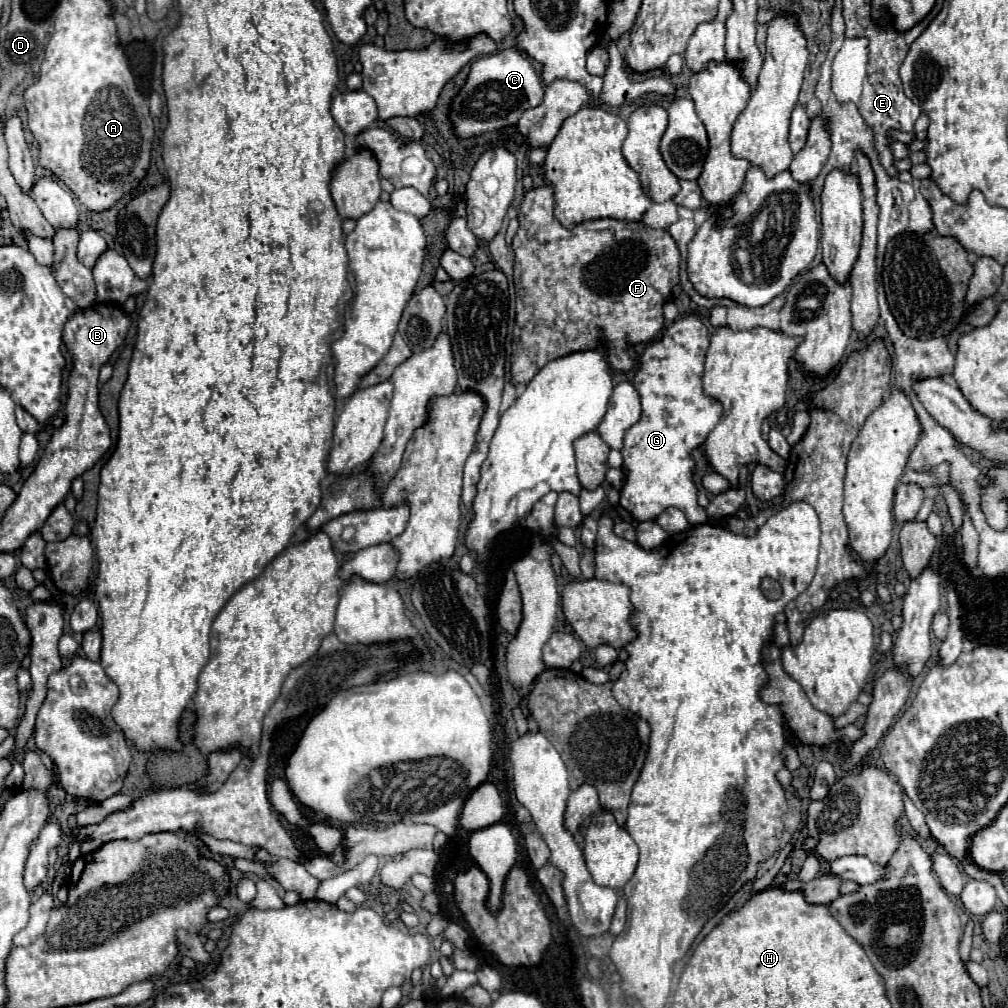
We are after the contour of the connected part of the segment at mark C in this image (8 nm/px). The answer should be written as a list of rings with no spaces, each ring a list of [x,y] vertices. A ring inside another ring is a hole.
[[[511,47],[481,57],[471,65],[471,71],[461,91],[451,99],[449,121],[453,125],[453,133],[459,139],[471,139],[489,131],[513,127],[523,115],[523,111],[537,107],[543,101],[543,93],[545,93],[543,81],[539,73],[533,69],[529,57],[521,49]],[[473,93],[475,93],[475,107],[473,107]]]

